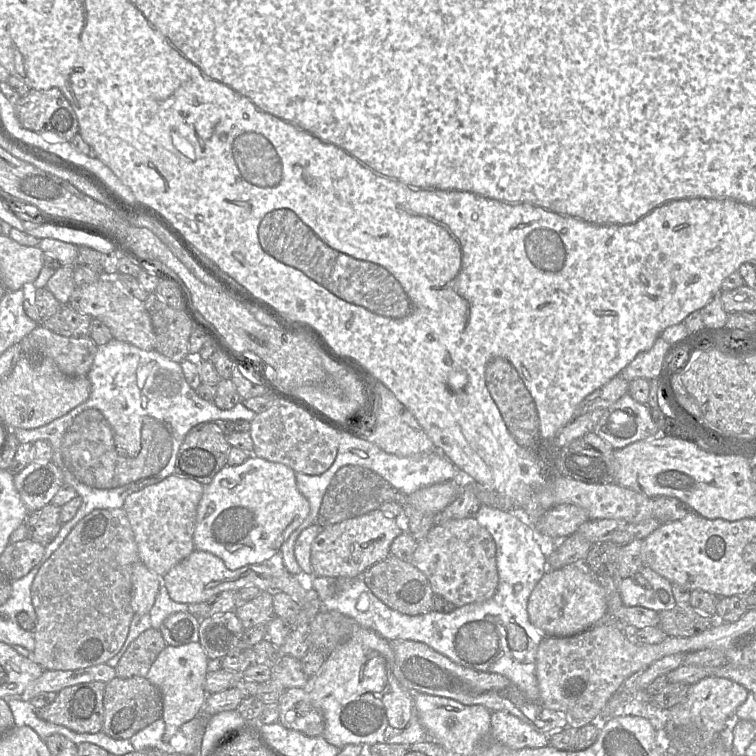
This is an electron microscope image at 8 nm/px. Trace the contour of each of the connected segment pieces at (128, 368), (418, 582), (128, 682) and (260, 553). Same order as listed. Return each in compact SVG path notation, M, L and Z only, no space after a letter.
M112 338L109 342L107 342L104 345L98 346L96 355L94 357L94 361L92 363L90 371L87 374L87 377L88 377L88 379L90 381L90 384L91 384L91 392L90 392L89 398L85 402L83 402L82 404L78 405L77 407L75 407L74 409L72 409L71 411L69 411L64 416L62 416L62 417L60 417L60 418L52 421L51 423L49 423L47 425L41 426L39 428L35 428L35 429L12 428L13 433L15 434L16 438L19 440L19 442L21 444L23 444L23 443L34 443L34 442L36 442L38 440L46 440L46 441L48 441L50 443L50 445L52 447L52 461L57 465L57 467L62 472L63 478L64 478L64 483L67 483L67 484L71 485L76 490L78 496L81 497L81 499L82 499L82 504L81 504L80 508L78 509L76 515L70 521L68 521L67 523L65 523L65 524L62 525L62 527L61 527L59 533L57 534L57 536L55 537L55 539L50 544L48 544L46 546L45 553L44 553L42 559L39 562L41 562L43 559L46 559L46 558L50 557L59 548L59 546L62 544L64 538L68 536L68 534L71 532L71 530L77 525L77 523L82 518L84 518L86 515L88 515L90 512L92 512L93 510L95 510L95 509L115 509L115 508L122 508L123 504L125 502L125 499L130 494L132 494L132 493L134 493L136 491L139 491L139 490L141 490L142 488L144 488L144 487L146 487L148 485L159 483L160 481L162 481L163 479L165 479L169 475L174 474L174 469L175 469L175 465L176 465L176 457L177 457L179 448L180 448L180 446L181 446L181 444L182 444L182 442L183 442L186 434L194 426L196 426L197 424L202 423L202 422L213 422L213 421L218 420L218 419L230 420L230 421L235 421L235 420L238 420L238 419L243 419L243 420L247 420L247 421L251 422L253 420L253 418L255 417L255 415L256 415L255 412L253 412L250 409L248 409L248 408L245 407L245 405L243 404L242 400L240 402L238 402L231 409L223 410L223 409L218 408L215 405L214 401L207 401L207 400L202 399L201 397L198 396L198 394L196 393L196 391L189 386L189 384L187 383L187 381L185 379L185 376L183 374L183 371L182 371L180 363L177 363L177 362L174 362L174 361L170 360L169 358L165 357L164 355L162 355L161 353L159 353L155 349L154 350L150 350L150 351L145 351L145 350L142 350L142 349L140 349L140 348L138 348L138 347L130 344L130 343L123 342L123 341L120 341L120 340L115 339L115 338Z
M393 555L368 568L362 579L378 599L395 611L415 616L433 610L434 593L427 577L411 563Z
M145 677L118 678L109 681L104 693L104 725L102 731L114 738L129 740L156 720L162 718L162 695Z
M250 455L241 465L226 465L210 484L204 485L197 510L194 546L196 550L210 552L222 559L229 570L261 564L281 550L283 543L306 519L309 512L309 502L299 492L296 472L292 468Z

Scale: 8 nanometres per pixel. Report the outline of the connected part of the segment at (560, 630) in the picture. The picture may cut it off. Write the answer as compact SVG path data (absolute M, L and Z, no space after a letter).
M584 563L549 570L534 587L528 599L527 612L530 623L546 636L575 636L597 625L605 616L605 590Z

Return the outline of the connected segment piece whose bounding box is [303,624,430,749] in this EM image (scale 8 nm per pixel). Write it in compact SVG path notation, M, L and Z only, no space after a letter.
M358 624L352 625L349 639L337 646L325 659L316 674L309 677L303 689L325 719L324 739L338 747L348 744L411 744L430 740L421 725L414 704L413 693L404 688L395 676L395 655L391 643L374 631Z

